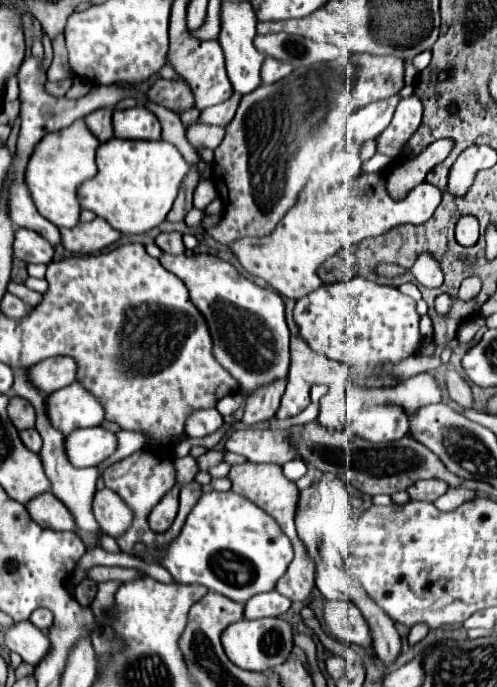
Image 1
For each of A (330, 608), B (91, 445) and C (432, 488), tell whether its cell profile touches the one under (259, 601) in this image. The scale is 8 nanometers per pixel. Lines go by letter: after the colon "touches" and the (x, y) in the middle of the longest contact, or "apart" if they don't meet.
A: apart
B: apart
C: apart

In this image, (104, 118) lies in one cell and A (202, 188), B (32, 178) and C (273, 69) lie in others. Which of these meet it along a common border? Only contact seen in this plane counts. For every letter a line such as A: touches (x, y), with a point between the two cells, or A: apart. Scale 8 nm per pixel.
A: apart
B: touches (90, 131)
C: apart

